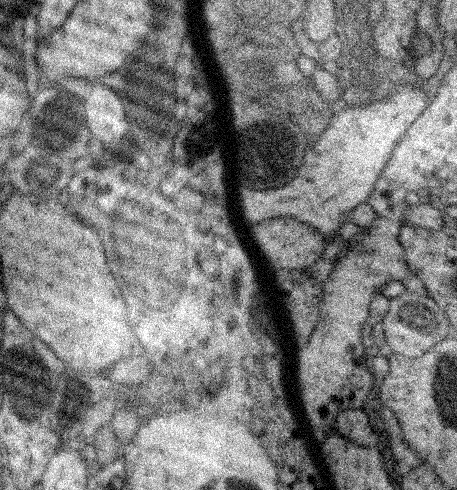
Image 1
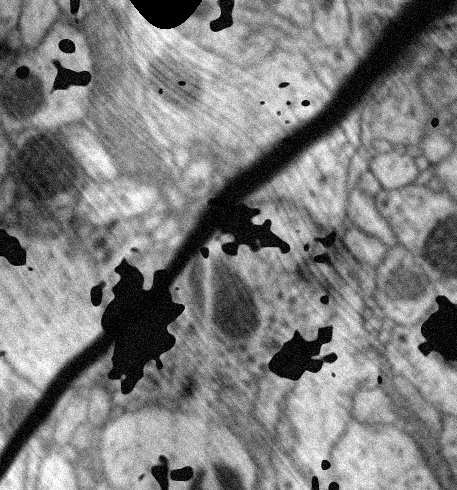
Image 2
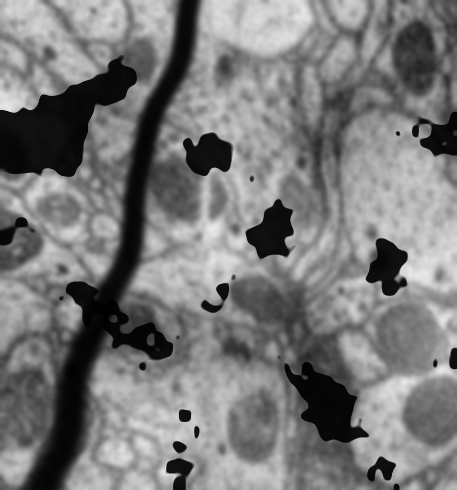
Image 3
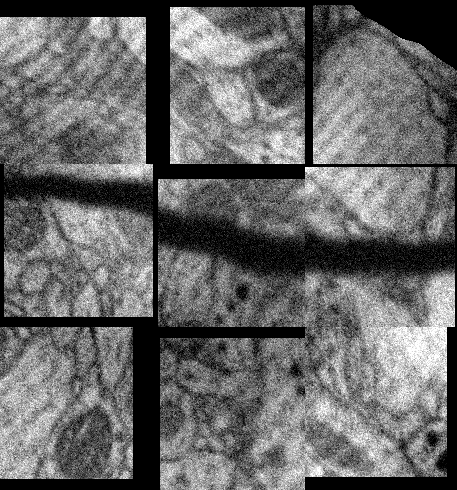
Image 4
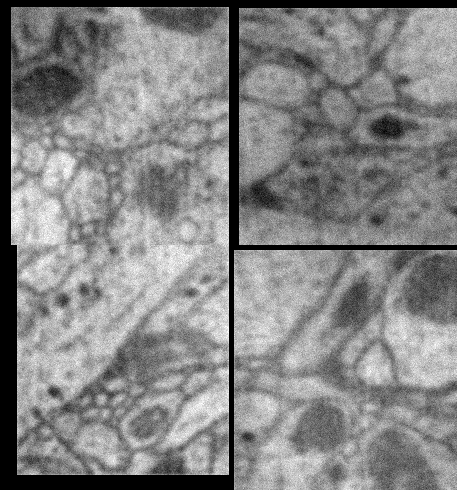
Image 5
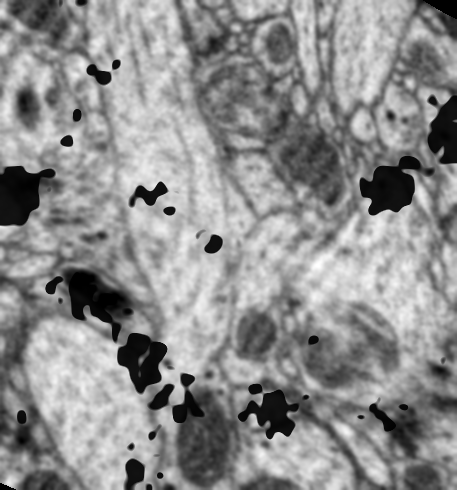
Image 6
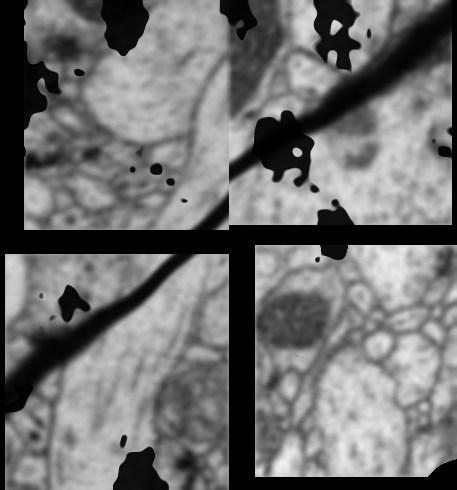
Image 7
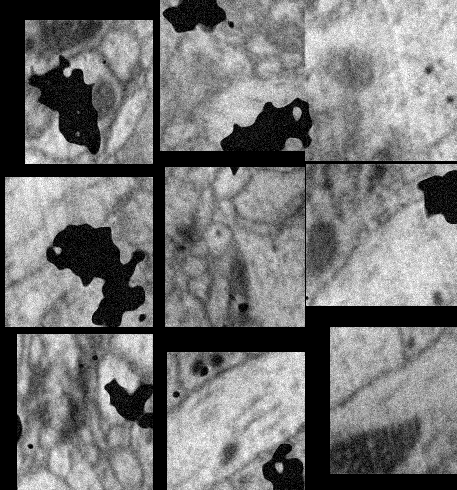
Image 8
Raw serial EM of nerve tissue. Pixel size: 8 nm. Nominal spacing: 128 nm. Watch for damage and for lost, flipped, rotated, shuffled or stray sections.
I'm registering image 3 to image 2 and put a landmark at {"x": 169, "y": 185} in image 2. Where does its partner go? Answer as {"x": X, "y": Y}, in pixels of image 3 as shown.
{"x": 289, "y": 329}

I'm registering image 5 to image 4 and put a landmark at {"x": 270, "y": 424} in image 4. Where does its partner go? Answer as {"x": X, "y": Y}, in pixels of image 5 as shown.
{"x": 90, "y": 350}

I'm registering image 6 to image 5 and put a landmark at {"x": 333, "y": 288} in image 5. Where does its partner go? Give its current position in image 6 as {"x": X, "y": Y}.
{"x": 172, "y": 452}

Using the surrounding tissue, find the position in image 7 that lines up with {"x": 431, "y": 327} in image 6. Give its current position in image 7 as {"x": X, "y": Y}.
{"x": 418, "y": 160}

